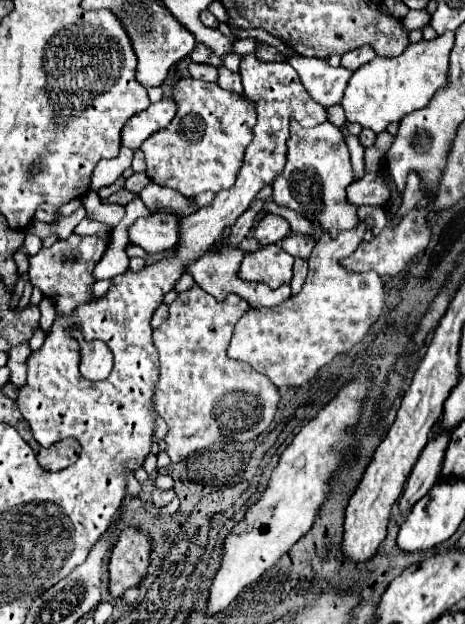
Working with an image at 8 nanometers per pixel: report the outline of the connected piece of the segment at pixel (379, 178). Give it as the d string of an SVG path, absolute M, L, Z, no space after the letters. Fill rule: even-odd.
M366 173L362 179L354 181L346 193L348 193L348 203L352 203L356 207L358 205L384 207L384 203L390 197L384 173Z

